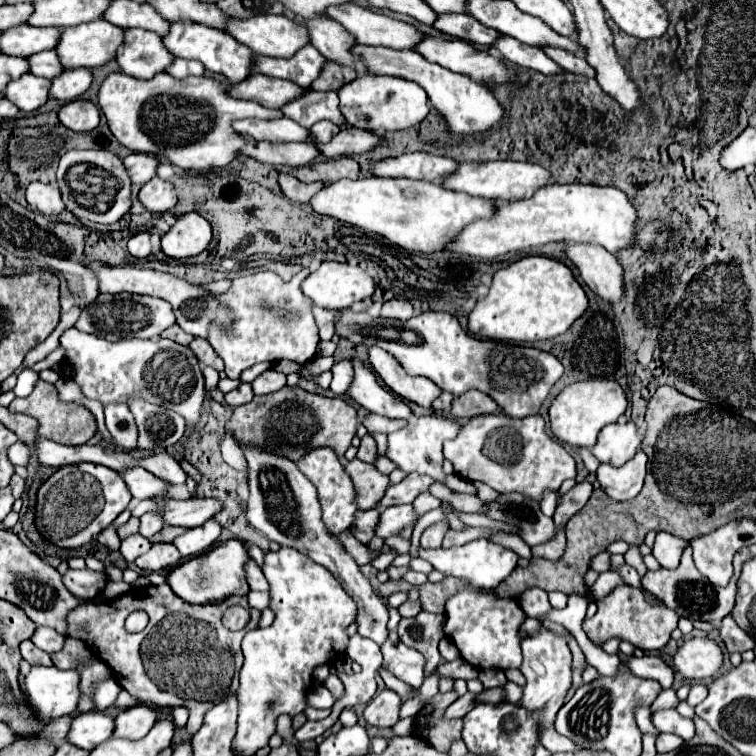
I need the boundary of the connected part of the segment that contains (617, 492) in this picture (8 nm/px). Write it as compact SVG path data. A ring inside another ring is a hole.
M639 449L635 457L621 467L601 463L597 469L597 481L601 483L601 489L607 491L607 495L611 495L611 499L627 501L641 491L645 469L647 469L647 455Z

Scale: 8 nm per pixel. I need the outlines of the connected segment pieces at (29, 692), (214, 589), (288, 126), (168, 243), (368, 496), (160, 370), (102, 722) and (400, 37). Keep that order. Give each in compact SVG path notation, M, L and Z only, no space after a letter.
M33 665L19 685L37 719L47 723L55 717L75 713L79 701L77 683L79 675L73 669L61 671L55 665Z
M227 539L219 541L209 547L205 553L181 563L179 567L171 569L167 575L167 583L175 595L179 595L187 603L195 605L217 605L231 595L247 595L249 585L245 583L245 565L249 563L249 551L243 541Z
M287 117L279 119L237 119L233 121L237 133L247 133L259 141L305 141L309 131Z
M187 213L161 237L161 249L167 257L183 259L199 255L213 239L211 223L199 213Z
M359 459L349 461L345 471L349 473L353 487L357 491L357 507L373 509L377 505L379 497L383 497L387 485L389 485L389 477L381 475L373 465L363 463Z
M75 327L61 335L61 347L65 349L65 361L69 363L71 377L87 399L97 399L101 405L109 405L129 403L139 395L143 401L179 413L185 419L187 429L193 429L199 423L205 399L203 373L189 347L163 337L123 339L111 343L91 337Z
M89 711L75 717L71 723L71 733L67 735L67 741L81 747L81 749L95 749L97 745L105 743L113 737L115 731L115 719L105 711Z
M343 3L327 7L327 15L343 25L343 29L355 37L361 45L383 45L393 49L415 49L415 45L425 37L413 25L385 17L371 9Z

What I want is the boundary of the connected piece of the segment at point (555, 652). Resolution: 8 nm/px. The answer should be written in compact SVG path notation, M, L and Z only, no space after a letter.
M543 629L521 641L521 649L523 649L523 665L519 667L519 671L525 675L527 683L523 687L523 697L519 701L521 707L525 707L529 713L539 711L541 713L541 721L539 721L539 741L545 749L549 749L551 753L559 753L559 751L577 751L581 747L577 747L573 741L569 741L567 737L559 735L555 730L554 723L557 712L563 703L565 703L565 695L571 687L571 651L567 647L567 643L553 635L551 631Z

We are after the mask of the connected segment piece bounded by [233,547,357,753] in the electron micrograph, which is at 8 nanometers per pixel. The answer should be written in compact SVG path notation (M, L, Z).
M281 547L277 553L265 553L263 573L271 587L269 609L275 613L275 621L271 627L247 631L243 637L245 663L237 689L239 721L233 749L247 749L247 753L269 743L277 715L297 715L305 709L305 695L313 685L313 669L343 657L347 647L345 627L355 621L357 613L355 603L339 581L295 549Z

